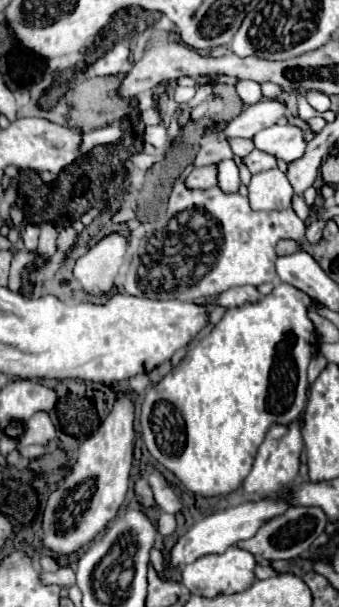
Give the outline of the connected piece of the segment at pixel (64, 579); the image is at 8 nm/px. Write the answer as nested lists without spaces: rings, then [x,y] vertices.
[[[63,567],[55,573],[43,573],[39,579],[43,581],[55,581],[57,585],[75,585],[75,571],[69,567]]]

